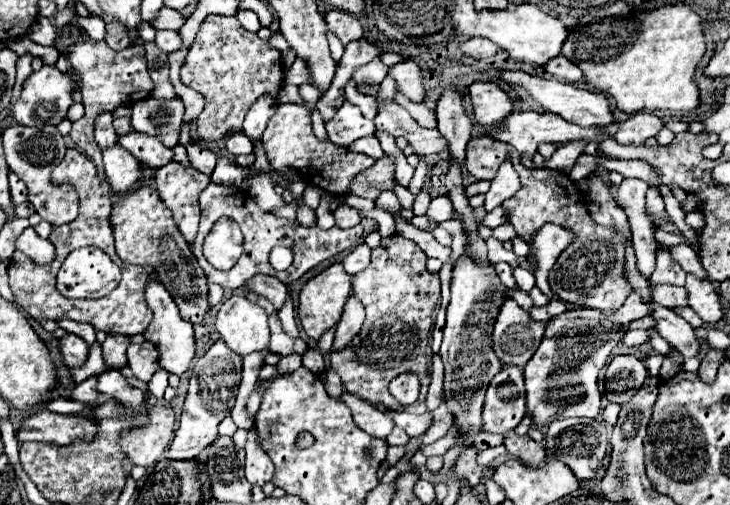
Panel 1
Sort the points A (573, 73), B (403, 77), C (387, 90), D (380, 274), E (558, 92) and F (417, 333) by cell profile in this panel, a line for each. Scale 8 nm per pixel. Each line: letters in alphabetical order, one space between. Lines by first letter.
A
B
C
D F
E

